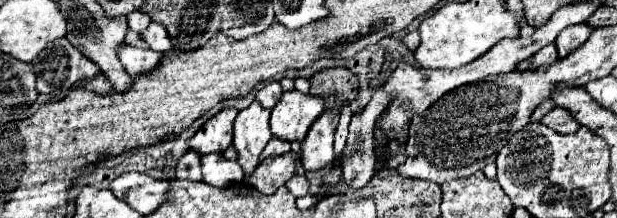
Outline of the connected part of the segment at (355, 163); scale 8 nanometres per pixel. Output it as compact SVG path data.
M377 91L361 115L351 119L347 145L341 157L343 179L351 189L363 187L375 175L375 121L387 107L391 95Z

